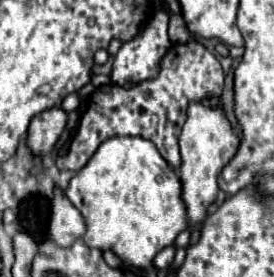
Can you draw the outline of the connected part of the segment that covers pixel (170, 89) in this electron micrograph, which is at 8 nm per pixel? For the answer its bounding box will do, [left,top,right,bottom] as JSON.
[57,41,224,171]

